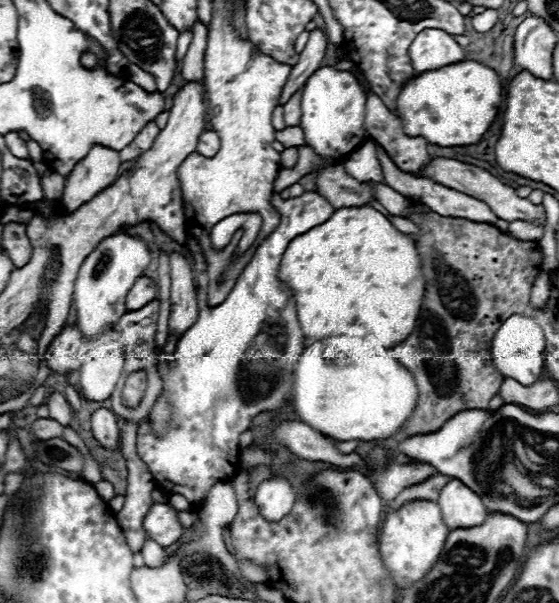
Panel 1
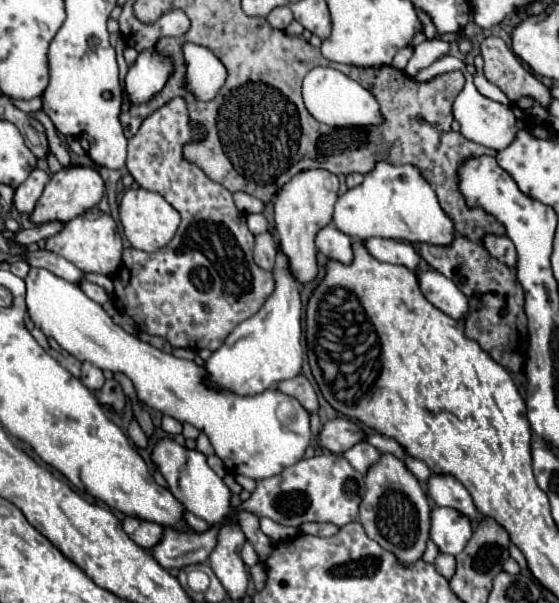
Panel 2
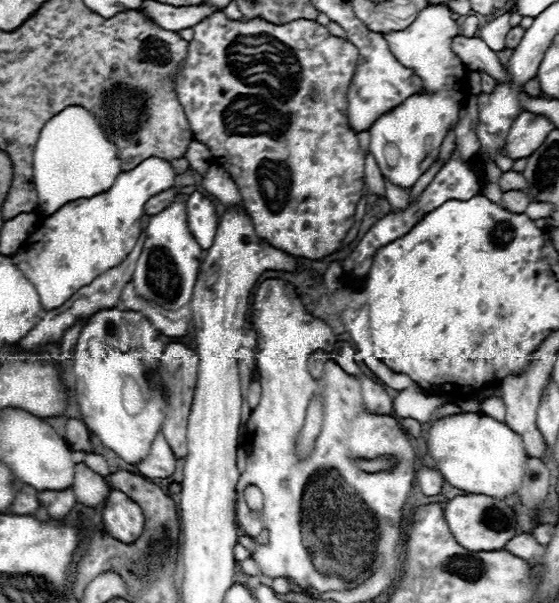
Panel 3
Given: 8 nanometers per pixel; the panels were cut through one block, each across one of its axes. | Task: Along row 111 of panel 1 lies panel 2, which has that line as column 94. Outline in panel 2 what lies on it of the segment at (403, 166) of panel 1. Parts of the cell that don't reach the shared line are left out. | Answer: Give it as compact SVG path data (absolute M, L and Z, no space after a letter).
M84 362L84 364L82 364L82 376L80 376L80 380L82 380L82 384L84 384L86 388L90 388L90 390L98 390L98 388L102 388L102 384L104 384L102 370L96 368L96 366L90 364L90 362Z

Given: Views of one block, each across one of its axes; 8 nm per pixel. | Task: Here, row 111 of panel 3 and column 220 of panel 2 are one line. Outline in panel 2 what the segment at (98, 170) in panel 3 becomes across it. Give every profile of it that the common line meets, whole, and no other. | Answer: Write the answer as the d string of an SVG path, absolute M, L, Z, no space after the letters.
M184 44L184 58L188 64L186 82L188 88L200 100L212 100L226 80L226 68L208 50L196 44Z

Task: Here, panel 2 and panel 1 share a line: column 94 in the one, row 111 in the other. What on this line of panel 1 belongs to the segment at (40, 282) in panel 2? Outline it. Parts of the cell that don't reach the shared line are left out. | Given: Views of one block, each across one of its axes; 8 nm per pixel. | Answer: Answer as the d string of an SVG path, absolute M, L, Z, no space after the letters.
M318 68L306 82L302 94L302 130L306 134L308 146L314 148L320 156L346 158L356 150L366 136L364 130L366 116L366 96L358 80L350 72L334 68Z

